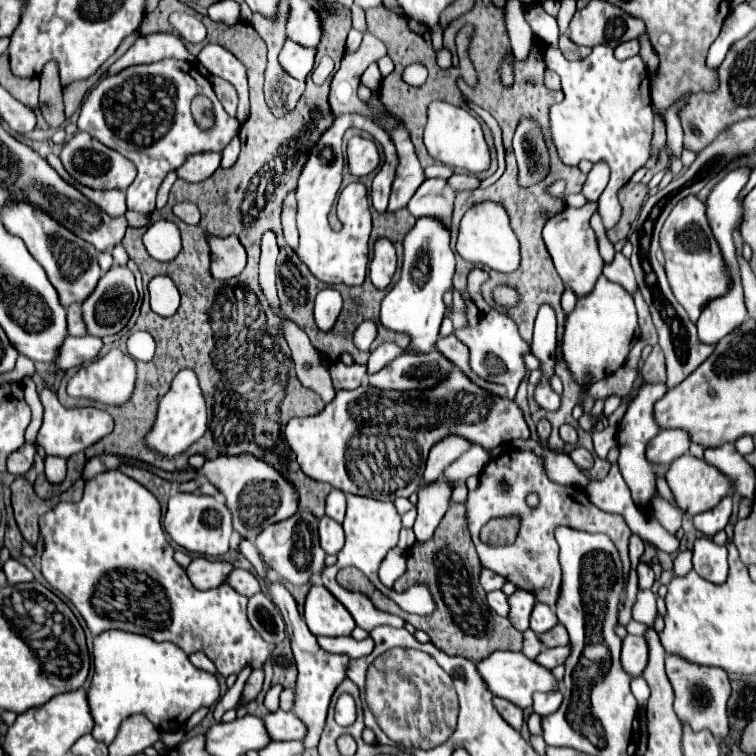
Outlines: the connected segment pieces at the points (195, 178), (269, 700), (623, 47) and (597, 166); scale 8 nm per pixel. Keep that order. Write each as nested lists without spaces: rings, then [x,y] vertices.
[[[196,153],[196,155],[190,155],[186,157],[184,165],[180,165],[176,169],[178,177],[184,179],[184,181],[190,181],[190,183],[198,183],[198,181],[204,181],[208,179],[218,167],[220,167],[220,159],[222,155],[220,153]]]
[[[272,685],[272,689],[268,691],[268,695],[266,695],[266,707],[268,707],[268,711],[276,711],[278,709],[278,695],[280,695],[280,691],[282,691],[284,687],[282,685]]]
[[[626,41],[626,43],[620,43],[616,49],[614,49],[614,57],[616,59],[628,59],[628,57],[634,57],[638,55],[640,51],[640,41]]]
[[[594,163],[594,167],[588,173],[588,179],[584,183],[582,195],[586,197],[586,201],[598,201],[598,197],[602,195],[606,183],[610,177],[610,169],[606,163]]]

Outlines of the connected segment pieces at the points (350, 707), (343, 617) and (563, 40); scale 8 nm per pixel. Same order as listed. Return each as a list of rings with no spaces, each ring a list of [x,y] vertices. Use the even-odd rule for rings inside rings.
[[[342,694],[335,706],[335,721],[338,725],[342,725],[344,721],[342,719],[346,719],[346,723],[348,725],[352,725],[356,720],[357,712],[356,712],[356,704],[353,697],[349,694]],[[350,717],[350,719],[348,719]]]
[[[312,587],[304,603],[304,619],[314,635],[350,635],[356,625],[352,625],[352,615],[328,593],[328,589]]]
[[[562,35],[562,37],[560,37],[558,47],[560,47],[560,51],[562,51],[562,55],[564,55],[566,59],[584,59],[584,57],[592,51],[592,49],[588,49],[588,47],[572,45],[572,41],[568,41],[568,37],[566,37],[566,35]]]

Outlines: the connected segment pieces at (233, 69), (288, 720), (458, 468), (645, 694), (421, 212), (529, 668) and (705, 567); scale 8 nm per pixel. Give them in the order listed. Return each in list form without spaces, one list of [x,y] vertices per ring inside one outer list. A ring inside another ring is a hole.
[[[214,43],[206,45],[198,53],[198,61],[210,71],[210,75],[222,77],[236,87],[236,91],[238,91],[238,115],[236,115],[236,119],[240,123],[244,123],[248,119],[248,113],[250,113],[246,67],[230,51],[220,45],[214,45]]]
[[[278,709],[276,713],[268,713],[264,719],[266,731],[274,741],[288,741],[288,739],[302,739],[304,737],[304,725],[298,717],[294,717],[292,711]]]
[[[472,445],[466,453],[462,453],[454,463],[450,463],[446,469],[444,469],[444,479],[454,483],[454,493],[452,493],[452,499],[454,503],[456,501],[466,501],[466,479],[470,475],[478,475],[480,469],[484,469],[484,463],[488,463],[490,457],[488,453],[480,447],[480,445]]]
[[[634,677],[634,679],[632,679],[632,693],[634,693],[638,705],[646,705],[646,701],[648,701],[648,697],[650,697],[648,683],[646,683],[644,679],[640,679],[640,677]]]
[[[438,177],[436,179],[426,179],[418,187],[414,197],[410,199],[408,211],[414,217],[424,217],[424,215],[440,217],[440,221],[450,225],[454,197],[456,197],[456,191],[448,185],[446,179],[438,179]]]
[[[494,651],[488,657],[480,659],[476,663],[476,671],[482,677],[482,681],[486,683],[488,691],[492,691],[492,695],[502,697],[522,709],[532,707],[532,695],[534,693],[548,693],[552,689],[558,689],[558,681],[554,679],[554,675],[544,669],[542,665],[536,665],[536,661],[524,657],[522,653],[514,653],[514,651]]]
[[[698,537],[692,547],[694,571],[700,577],[720,585],[728,577],[726,555],[728,555],[728,551],[724,545],[716,545],[710,537]]]

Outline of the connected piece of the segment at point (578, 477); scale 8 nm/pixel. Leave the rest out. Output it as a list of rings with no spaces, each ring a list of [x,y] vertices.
[[[534,439],[516,441],[516,447],[518,449],[532,449],[536,453],[540,453],[544,457],[548,475],[552,477],[552,481],[556,481],[560,485],[582,485],[582,487],[586,487],[590,483],[586,473],[582,469],[578,469],[568,455],[558,455],[558,453],[554,453],[550,449],[544,449]]]

